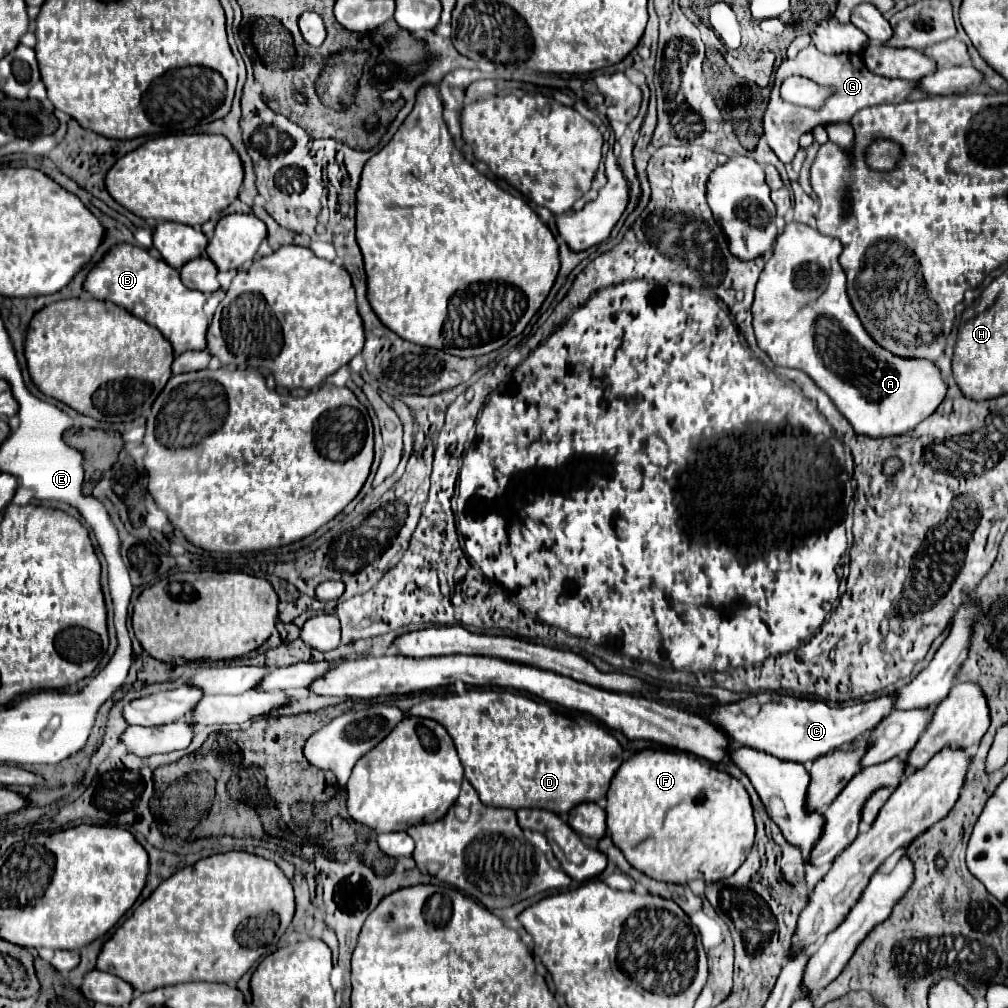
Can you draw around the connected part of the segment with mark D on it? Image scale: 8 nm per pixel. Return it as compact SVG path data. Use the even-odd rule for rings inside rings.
M468 690L466 694L462 696L432 696L430 700L424 700L416 706L410 708L410 714L412 716L420 716L420 718L432 718L436 720L438 724L442 724L448 734L452 736L454 744L456 744L456 750L458 750L458 756L462 760L462 766L464 766L464 776L466 780L474 786L474 790L480 794L480 800L488 806L494 806L494 808L512 808L512 810L520 810L520 808L542 808L542 810L550 810L550 812L556 812L556 814L568 814L576 804L584 804L584 802L600 802L606 798L606 792L610 788L610 782L616 774L616 770L620 768L620 764L624 762L622 760L622 746L620 742L600 724L592 722L592 720L586 720L586 718L580 718L580 716L568 716L568 714L560 714L556 712L550 704L546 702L536 702L524 694L518 694L518 692L512 692L512 690Z

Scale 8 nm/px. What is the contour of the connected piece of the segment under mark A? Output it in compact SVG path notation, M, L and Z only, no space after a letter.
M790 222L784 226L784 232L776 240L774 254L766 262L756 284L756 298L752 304L756 340L760 350L764 350L776 366L788 366L806 372L830 396L830 400L858 434L866 434L870 438L898 436L920 424L940 406L948 384L932 360L896 356L868 336L850 304L846 292L846 274L838 264L840 252L840 240L828 238L808 224Z

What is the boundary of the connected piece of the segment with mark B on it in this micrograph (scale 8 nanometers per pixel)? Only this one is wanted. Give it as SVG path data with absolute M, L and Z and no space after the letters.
M120 244L112 248L102 262L98 262L86 282L84 288L100 300L114 302L134 316L142 318L144 322L156 326L166 340L172 342L174 352L186 350L200 350L206 348L206 332L208 332L208 318L204 314L206 296L202 292L190 290L180 282L180 274L176 268L166 264L162 258L152 256L148 250L138 246Z

